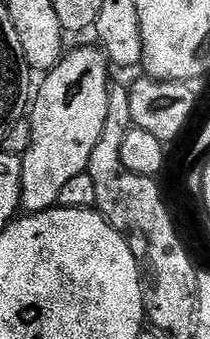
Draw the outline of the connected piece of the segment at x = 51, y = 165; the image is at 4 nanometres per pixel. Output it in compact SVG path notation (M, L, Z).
M75 48L75 56L71 56L69 64L63 68L55 65L48 71L53 78L47 75L42 77L41 86L37 92L33 108L31 110L31 132L29 134L29 147L25 150L25 159L19 163L21 171L21 201L22 207L26 206L29 212L49 212L58 205L61 193L76 180L84 175L89 168L89 157L96 144L105 133L106 120L103 116L108 116L105 110L105 95L109 93L111 79L109 80L109 70L111 71L108 59L105 56L85 53L83 48Z

